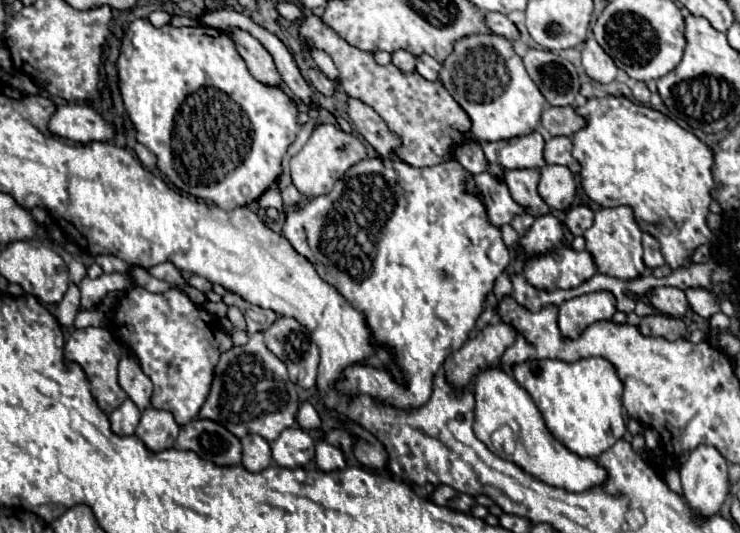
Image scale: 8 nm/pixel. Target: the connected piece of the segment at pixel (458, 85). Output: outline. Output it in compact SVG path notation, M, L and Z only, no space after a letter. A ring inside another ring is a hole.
M481 34L457 40L453 54L443 62L439 78L471 118L471 136L479 142L527 136L541 124L547 100L529 78L523 60L515 54L511 42L503 36Z

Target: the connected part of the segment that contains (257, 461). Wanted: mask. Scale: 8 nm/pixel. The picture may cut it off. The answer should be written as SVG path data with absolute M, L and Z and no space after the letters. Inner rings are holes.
M247 434L241 438L243 444L243 468L249 472L261 472L271 466L271 448L259 434Z

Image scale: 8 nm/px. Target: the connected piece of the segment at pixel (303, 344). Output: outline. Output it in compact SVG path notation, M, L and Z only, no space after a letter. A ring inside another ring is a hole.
M281 316L263 332L267 348L287 366L291 380L301 388L315 388L319 348L305 326L295 318Z

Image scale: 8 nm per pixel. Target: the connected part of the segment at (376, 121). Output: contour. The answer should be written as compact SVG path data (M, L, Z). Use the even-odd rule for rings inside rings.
M349 98L347 106L347 114L357 132L377 150L377 154L381 154L383 158L395 154L395 150L401 146L401 138L393 130L389 130L385 120L381 120L381 116L361 100Z

